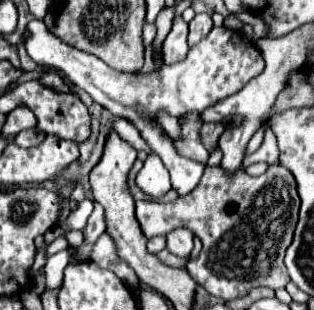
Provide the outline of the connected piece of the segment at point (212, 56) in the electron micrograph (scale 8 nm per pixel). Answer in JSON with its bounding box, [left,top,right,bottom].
[25,20,263,194]

